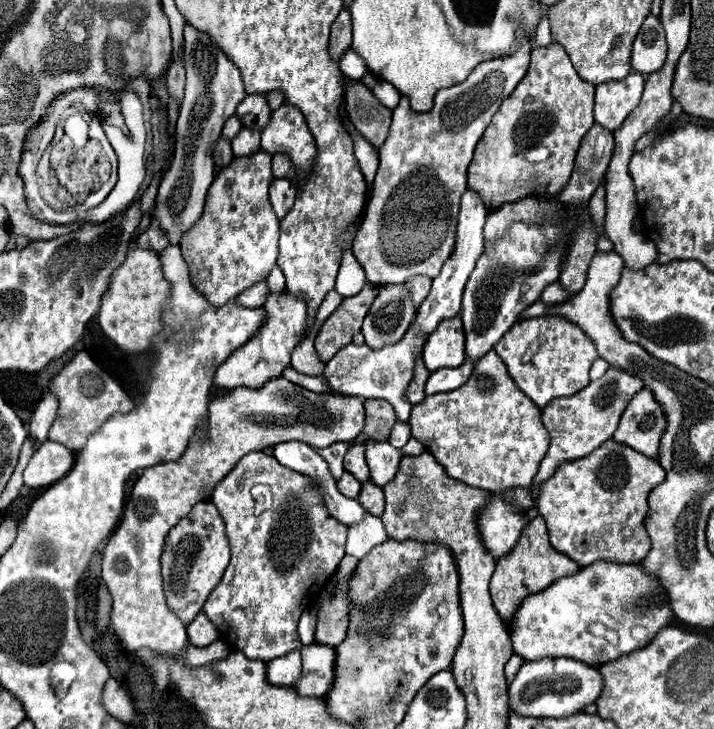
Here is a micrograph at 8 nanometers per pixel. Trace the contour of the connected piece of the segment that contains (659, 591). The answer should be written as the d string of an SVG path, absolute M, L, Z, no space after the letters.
M592 563L580 569L572 577L564 577L552 583L540 593L528 595L512 623L508 625L514 653L522 655L526 661L538 661L546 657L570 657L592 667L618 659L630 651L636 651L652 641L652 637L674 619L668 599L660 583L646 575L640 565L614 565L614 563Z

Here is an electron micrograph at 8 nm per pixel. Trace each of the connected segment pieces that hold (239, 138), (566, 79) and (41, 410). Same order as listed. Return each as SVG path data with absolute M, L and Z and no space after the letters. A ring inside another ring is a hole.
M244 127L236 135L236 139L232 139L232 151L234 151L234 157L248 157L260 151L260 131L252 131Z
M550 43L548 47L536 47L532 51L528 73L518 83L514 93L508 99L504 99L504 103L492 117L492 123L486 127L484 135L480 137L476 145L474 159L468 167L468 187L482 197L484 207L488 211L496 211L504 203L514 203L528 195L530 197L558 195L564 189L564 185L568 185L570 181L570 173L574 167L574 157L576 157L580 139L594 123L592 105L594 105L594 85L578 79L562 47L558 43ZM532 147L546 147L550 151L550 157L546 161L530 161L524 153L528 153Z
M46 393L46 397L38 403L36 411L32 413L32 419L30 419L30 437L36 441L36 443L44 443L48 439L48 429L56 417L56 397L52 393Z

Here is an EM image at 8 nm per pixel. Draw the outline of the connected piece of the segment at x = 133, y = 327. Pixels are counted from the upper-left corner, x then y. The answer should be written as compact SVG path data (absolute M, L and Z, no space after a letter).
M130 245L126 261L112 273L108 291L102 297L98 325L104 335L114 341L124 353L142 353L152 345L152 339L164 329L164 305L170 299L170 285L164 279L160 257L154 251Z

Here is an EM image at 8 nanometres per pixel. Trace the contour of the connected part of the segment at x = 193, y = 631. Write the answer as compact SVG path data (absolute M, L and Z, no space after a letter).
M198 613L196 619L186 627L186 631L188 631L188 641L192 641L194 647L208 647L214 641L218 641L220 635L204 613Z

